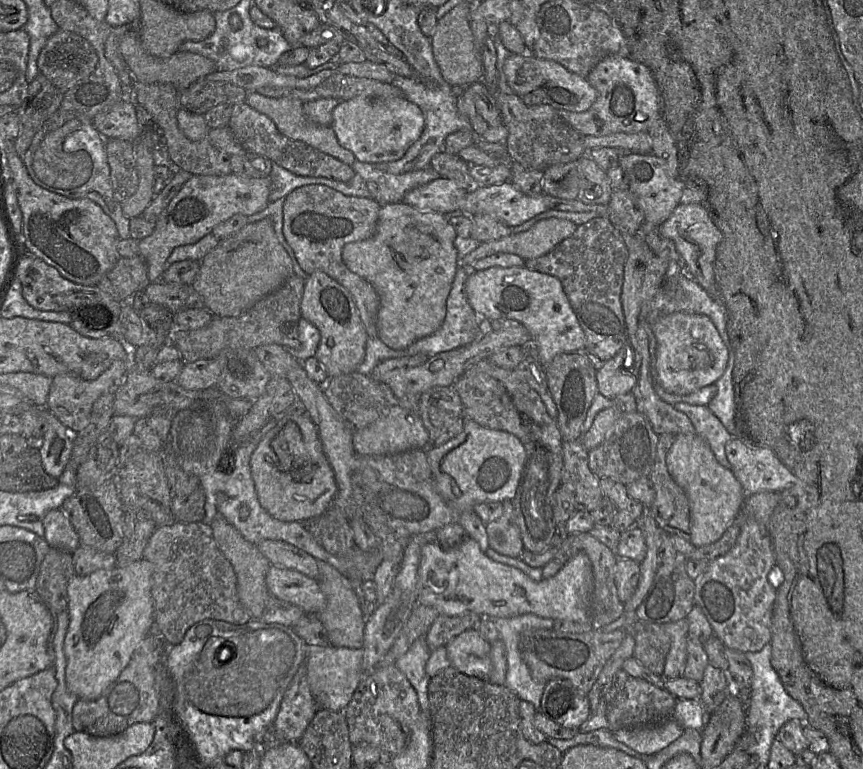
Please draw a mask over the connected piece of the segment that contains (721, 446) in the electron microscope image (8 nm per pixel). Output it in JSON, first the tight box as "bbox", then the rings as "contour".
{"bbox":[672,402,732,469],"contour":[[[683,402],[676,403],[672,407],[688,417],[695,432],[709,444],[718,463],[726,469],[731,469],[725,454],[725,445],[732,439],[732,435],[708,407]]]}

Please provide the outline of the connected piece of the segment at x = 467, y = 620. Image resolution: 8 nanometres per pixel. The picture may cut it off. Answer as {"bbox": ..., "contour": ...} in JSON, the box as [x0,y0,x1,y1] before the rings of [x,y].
{"bbox":[425,611,481,649],"contour":[[[465,611],[455,616],[439,614],[425,635],[429,649],[445,646],[455,636],[473,628],[481,618],[481,615],[472,611]]]}

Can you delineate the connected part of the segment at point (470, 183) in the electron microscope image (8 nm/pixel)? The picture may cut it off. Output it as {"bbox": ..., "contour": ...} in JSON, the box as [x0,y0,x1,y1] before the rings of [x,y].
{"bbox":[429,152,480,191],"contour":[[[439,152],[431,158],[429,167],[439,173],[443,178],[455,181],[465,191],[471,191],[480,186],[469,175],[469,164],[458,155]]]}

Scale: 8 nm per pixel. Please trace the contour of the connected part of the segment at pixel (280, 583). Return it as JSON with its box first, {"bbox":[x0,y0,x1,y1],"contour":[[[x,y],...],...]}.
{"bbox":[266,565,326,615],"contour":[[[271,565],[266,574],[266,585],[272,596],[308,614],[318,615],[326,605],[326,597],[318,581],[299,571]]]}

